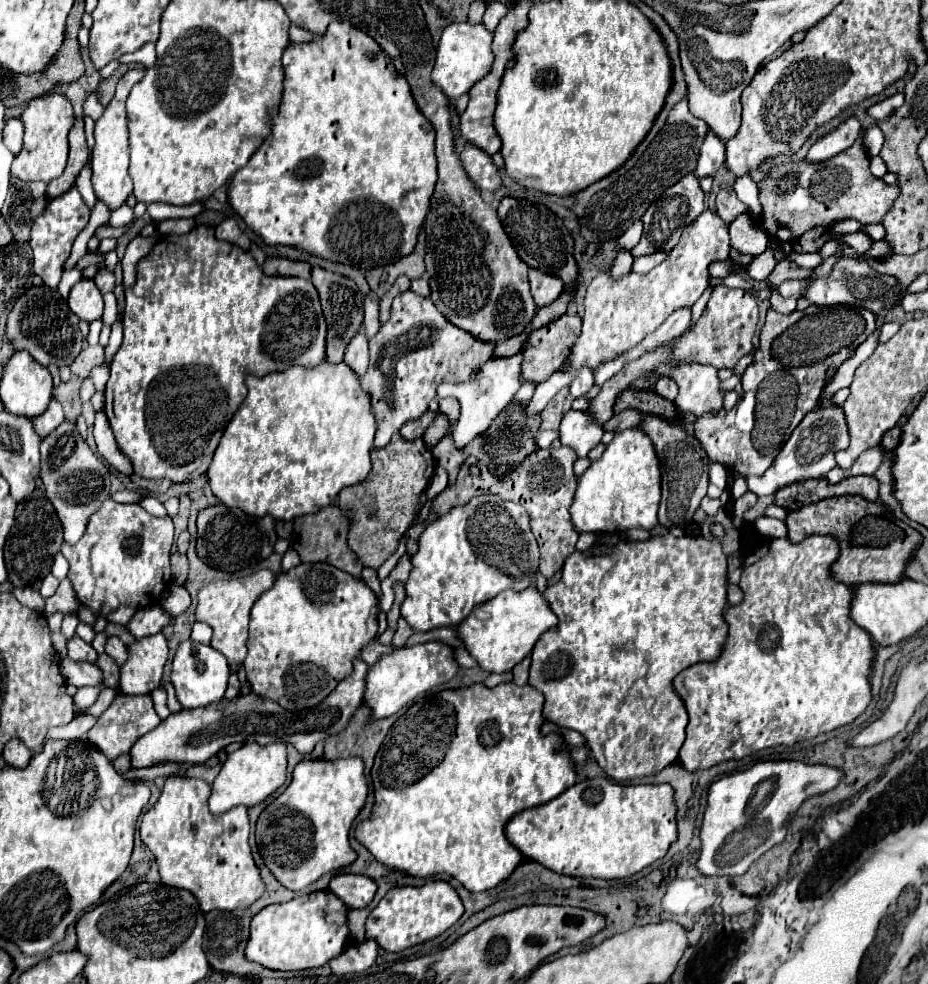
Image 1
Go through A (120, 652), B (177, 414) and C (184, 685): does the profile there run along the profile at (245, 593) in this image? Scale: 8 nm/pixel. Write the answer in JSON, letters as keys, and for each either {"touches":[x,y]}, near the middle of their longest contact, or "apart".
{"A":"apart","B":"apart","C":{"touches":[220,653]}}

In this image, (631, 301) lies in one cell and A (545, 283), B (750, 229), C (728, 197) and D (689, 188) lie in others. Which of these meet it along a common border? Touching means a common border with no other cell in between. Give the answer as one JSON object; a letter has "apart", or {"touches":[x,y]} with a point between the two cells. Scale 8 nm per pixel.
{"A":"apart","B":{"touches":[728,236]},"C":{"touches":[721,218]},"D":{"touches":[684,228]}}

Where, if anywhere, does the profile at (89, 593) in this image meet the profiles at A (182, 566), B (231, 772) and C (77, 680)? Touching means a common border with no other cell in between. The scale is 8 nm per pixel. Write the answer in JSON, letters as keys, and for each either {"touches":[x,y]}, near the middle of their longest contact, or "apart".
{"A":{"touches":[170,568]},"B":"apart","C":"apart"}

